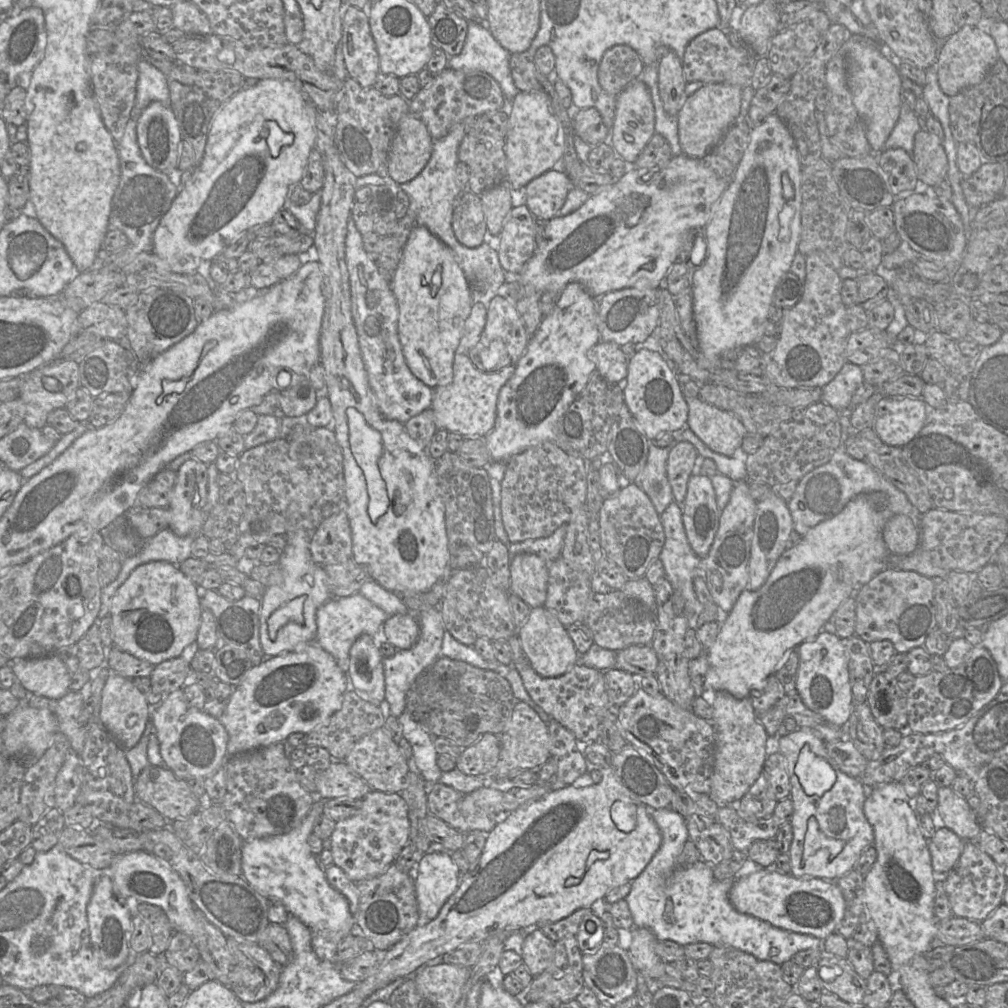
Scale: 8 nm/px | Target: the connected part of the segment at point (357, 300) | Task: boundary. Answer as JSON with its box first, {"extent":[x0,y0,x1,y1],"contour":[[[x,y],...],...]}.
{"extent":[346,216,433,424],"contour":[[[350,216],[346,235],[352,314],[369,385],[380,413],[402,424],[432,405],[433,389],[412,374],[405,361],[398,335],[399,307],[390,280],[379,271],[363,247],[362,234]]]}

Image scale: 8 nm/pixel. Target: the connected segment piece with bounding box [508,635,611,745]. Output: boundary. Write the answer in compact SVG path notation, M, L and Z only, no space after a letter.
M518 635L509 638L508 645L512 646L512 667L519 673L531 699L553 720L572 732L579 744L587 745L598 741L599 725L606 712L611 709L604 672L577 663L559 677L545 678L532 668Z

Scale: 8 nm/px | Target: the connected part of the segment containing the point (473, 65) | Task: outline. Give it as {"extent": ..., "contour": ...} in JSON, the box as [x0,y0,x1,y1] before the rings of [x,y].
{"extent":[447,22,519,100],"contour":[[[468,22],[464,47],[459,55],[449,58],[447,67],[485,72],[499,84],[505,99],[513,100],[519,90],[512,78],[509,56],[510,53],[494,39],[485,23]]]}

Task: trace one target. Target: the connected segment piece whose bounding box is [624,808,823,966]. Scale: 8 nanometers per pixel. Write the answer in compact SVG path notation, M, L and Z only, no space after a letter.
M670 808L650 809L650 815L660 830L662 841L646 868L631 882L631 890L624 899L635 927L648 928L657 939L671 940L681 946L705 942L714 947L732 947L758 960L780 966L791 960L797 952L821 948L823 940L777 928L735 910L729 900L729 892L735 880L764 867L747 858L734 877L717 880L713 875L713 867L703 860L690 866L680 866L678 856L689 840L685 819Z

